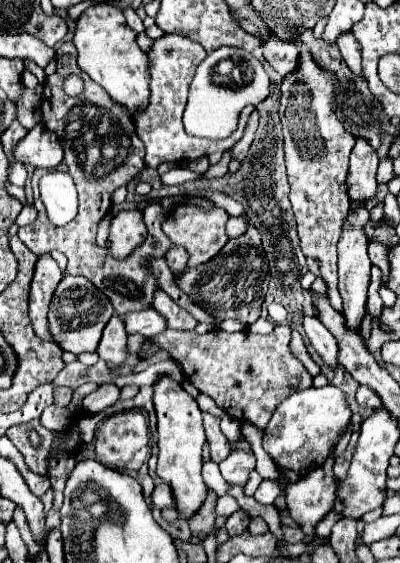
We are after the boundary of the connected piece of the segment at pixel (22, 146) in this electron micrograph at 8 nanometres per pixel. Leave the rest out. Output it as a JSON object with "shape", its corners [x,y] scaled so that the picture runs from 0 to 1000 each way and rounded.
{"shape":[[[95,218],[40,261],[40,282],[60,293],[80,293],[95,300],[135,304],[160,286],[160,265],[140,236],[120,233],[105,218]]]}

